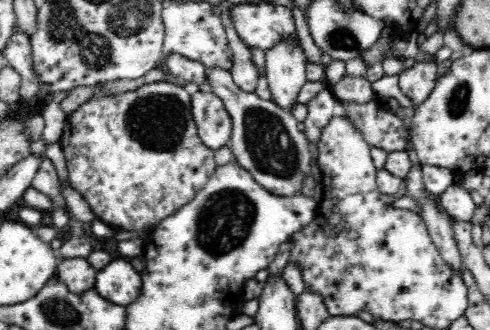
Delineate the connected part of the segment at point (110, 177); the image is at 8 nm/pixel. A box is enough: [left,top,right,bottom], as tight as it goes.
[59,81,218,232]

